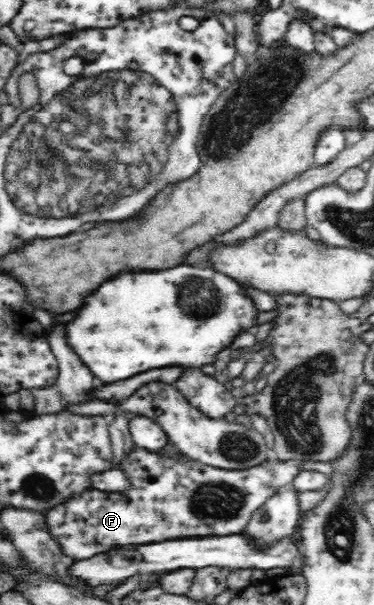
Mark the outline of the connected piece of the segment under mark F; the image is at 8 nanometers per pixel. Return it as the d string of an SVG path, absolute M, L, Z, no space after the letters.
M138 448L136 451L132 452L132 454L124 460L124 466L122 466L122 469L124 469L124 472L128 473L128 477L130 477L130 479L132 479L132 483L134 483L134 486L132 486L132 489L128 490L128 492L120 494L110 493L107 491L97 491L96 489L93 489L92 491L73 499L71 502L68 502L67 505L58 506L55 510L52 510L50 513L44 515L44 530L48 531L48 535L50 535L50 538L55 542L57 549L60 550L62 555L68 557L68 559L74 560L80 558L92 558L94 554L100 554L113 549L114 547L125 544L160 542L163 540L184 537L222 537L238 535L242 532L242 528L250 522L250 518L252 518L254 510L258 510L258 508L260 508L260 506L262 506L264 502L270 498L272 492L276 490L275 486L284 485L288 487L292 478L294 478L296 473L300 470L297 463L276 460L274 460L273 464L268 464L268 466L249 466L248 468L242 470L219 469L210 465L205 465L204 463L198 461L192 461L188 458L178 462L162 462L159 458L156 458L150 450L146 450L144 448Z

